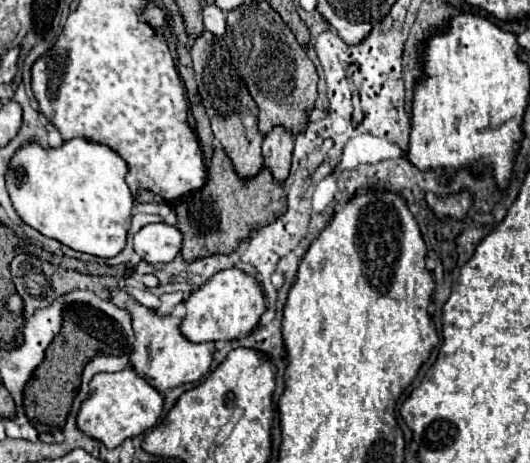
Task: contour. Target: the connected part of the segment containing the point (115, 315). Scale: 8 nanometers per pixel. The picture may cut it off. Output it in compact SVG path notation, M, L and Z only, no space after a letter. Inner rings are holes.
M77 290L67 296L67 300L89 300L87 304L69 304L65 308L65 324L61 328L61 336L47 348L45 360L41 368L33 374L35 380L31 380L29 388L25 390L25 412L27 418L39 432L51 434L49 428L61 428L67 422L75 392L81 386L81 374L89 360L93 360L97 354L103 356L123 356L133 352L133 338L131 336L131 318L125 310L117 308L111 300L101 300L93 292Z

